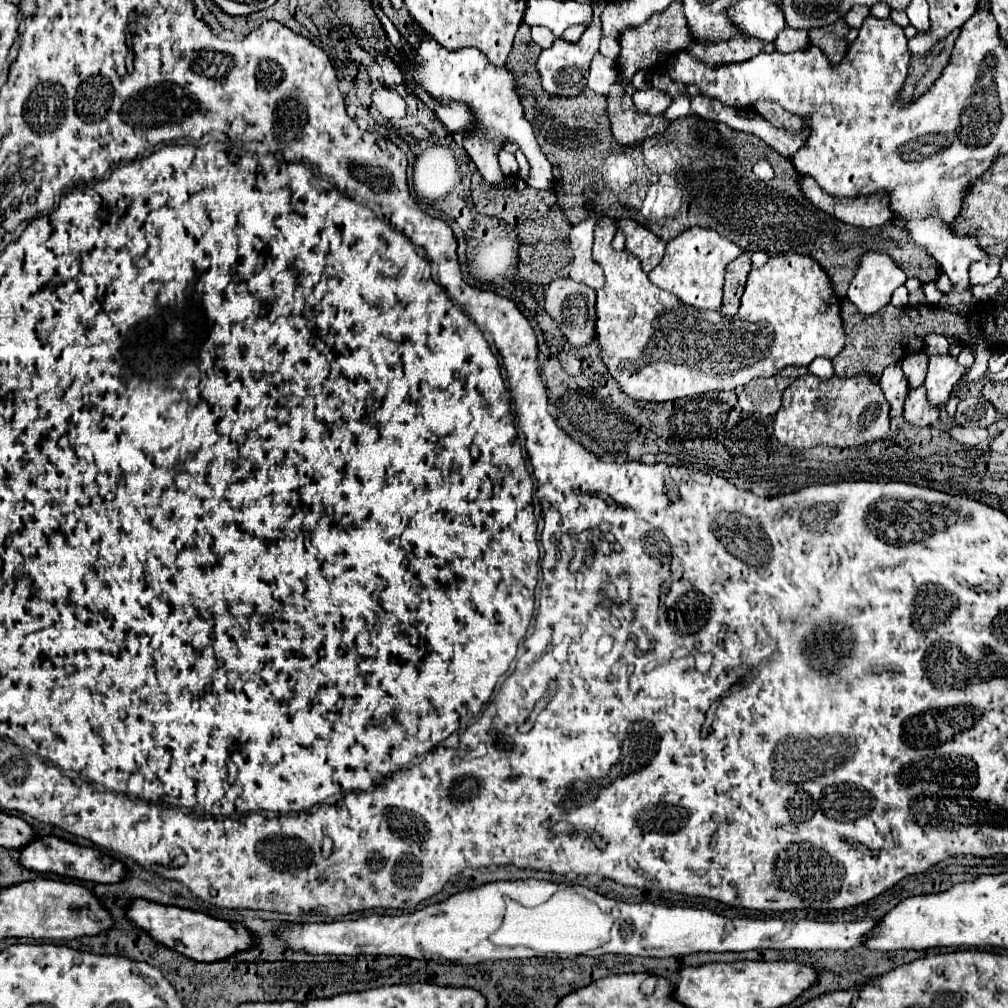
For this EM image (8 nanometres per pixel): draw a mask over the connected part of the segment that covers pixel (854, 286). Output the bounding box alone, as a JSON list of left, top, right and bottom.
[848,252,906,314]

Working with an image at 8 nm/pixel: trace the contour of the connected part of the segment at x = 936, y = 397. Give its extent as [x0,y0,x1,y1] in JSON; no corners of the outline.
[926,354,970,408]

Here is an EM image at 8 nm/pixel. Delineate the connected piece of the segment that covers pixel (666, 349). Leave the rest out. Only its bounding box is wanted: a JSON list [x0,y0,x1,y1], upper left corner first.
[592,218,844,402]

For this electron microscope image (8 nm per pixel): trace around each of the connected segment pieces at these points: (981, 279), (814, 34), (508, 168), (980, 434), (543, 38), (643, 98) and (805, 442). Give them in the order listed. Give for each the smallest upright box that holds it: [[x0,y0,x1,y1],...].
[[970,256,1000,284],[808,20,848,66],[498,150,518,175],[948,424,990,446],[532,26,554,50],[634,88,672,114],[774,374,890,450]]

